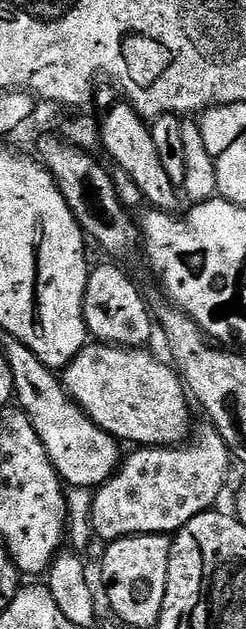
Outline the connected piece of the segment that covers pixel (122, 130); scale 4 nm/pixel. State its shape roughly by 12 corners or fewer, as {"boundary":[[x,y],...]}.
{"boundary":[[97,88],[102,149],[151,208],[182,199],[154,147],[149,122],[118,93]]}

